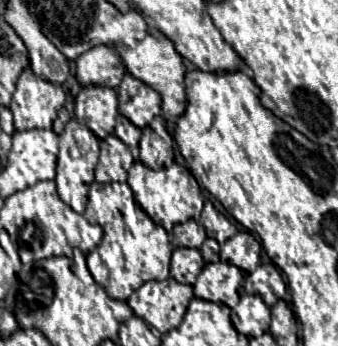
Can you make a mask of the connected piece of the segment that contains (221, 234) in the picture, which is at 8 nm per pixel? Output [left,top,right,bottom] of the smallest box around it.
[201,200,237,244]

